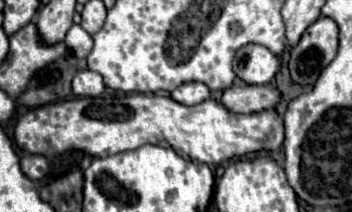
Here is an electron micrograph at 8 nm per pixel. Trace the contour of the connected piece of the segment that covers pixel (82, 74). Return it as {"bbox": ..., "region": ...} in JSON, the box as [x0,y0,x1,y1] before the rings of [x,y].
{"bbox":[72,69,104,97],"region":[[[84,69],[78,71],[74,81],[72,81],[72,91],[80,97],[98,97],[104,93],[104,81],[102,75],[98,75],[96,71]]]}

